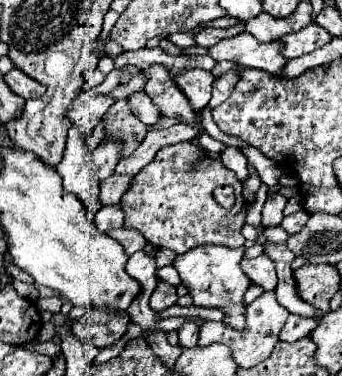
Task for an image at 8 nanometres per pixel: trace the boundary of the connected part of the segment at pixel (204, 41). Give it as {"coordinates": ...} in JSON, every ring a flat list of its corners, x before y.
{"coordinates":[[243,23,241,25,235,25,235,27,229,27,229,29,213,29,213,27,205,27,203,31,199,31,195,35,195,45,197,47,213,47,215,43,219,43,221,39,227,39,227,37,233,37,237,33,243,31]]}

